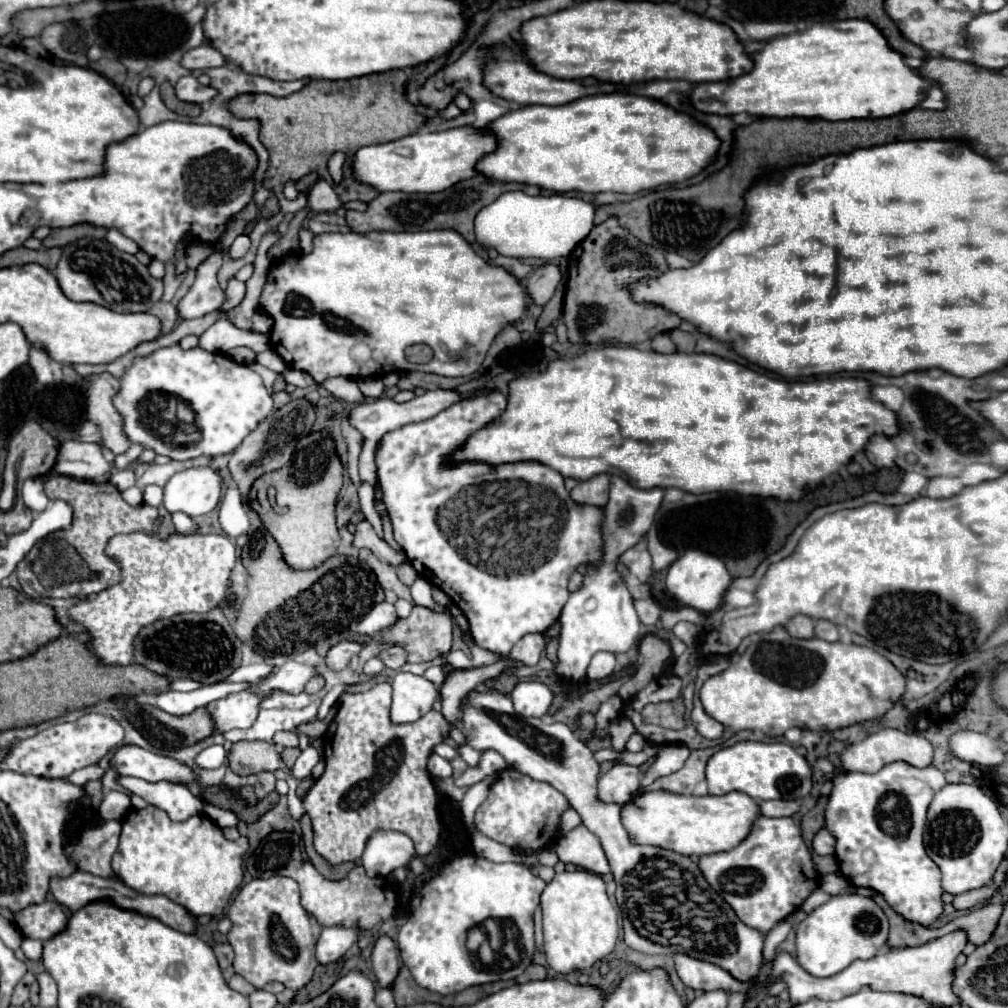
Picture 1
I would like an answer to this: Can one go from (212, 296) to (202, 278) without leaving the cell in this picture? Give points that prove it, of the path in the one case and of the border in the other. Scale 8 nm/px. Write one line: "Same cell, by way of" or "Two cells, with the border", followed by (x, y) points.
Same cell, by way of (210, 295)

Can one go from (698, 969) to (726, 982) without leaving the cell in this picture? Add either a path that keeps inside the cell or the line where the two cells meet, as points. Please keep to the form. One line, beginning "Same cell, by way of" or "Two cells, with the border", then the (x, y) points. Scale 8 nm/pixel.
Same cell, by way of (712, 974)

